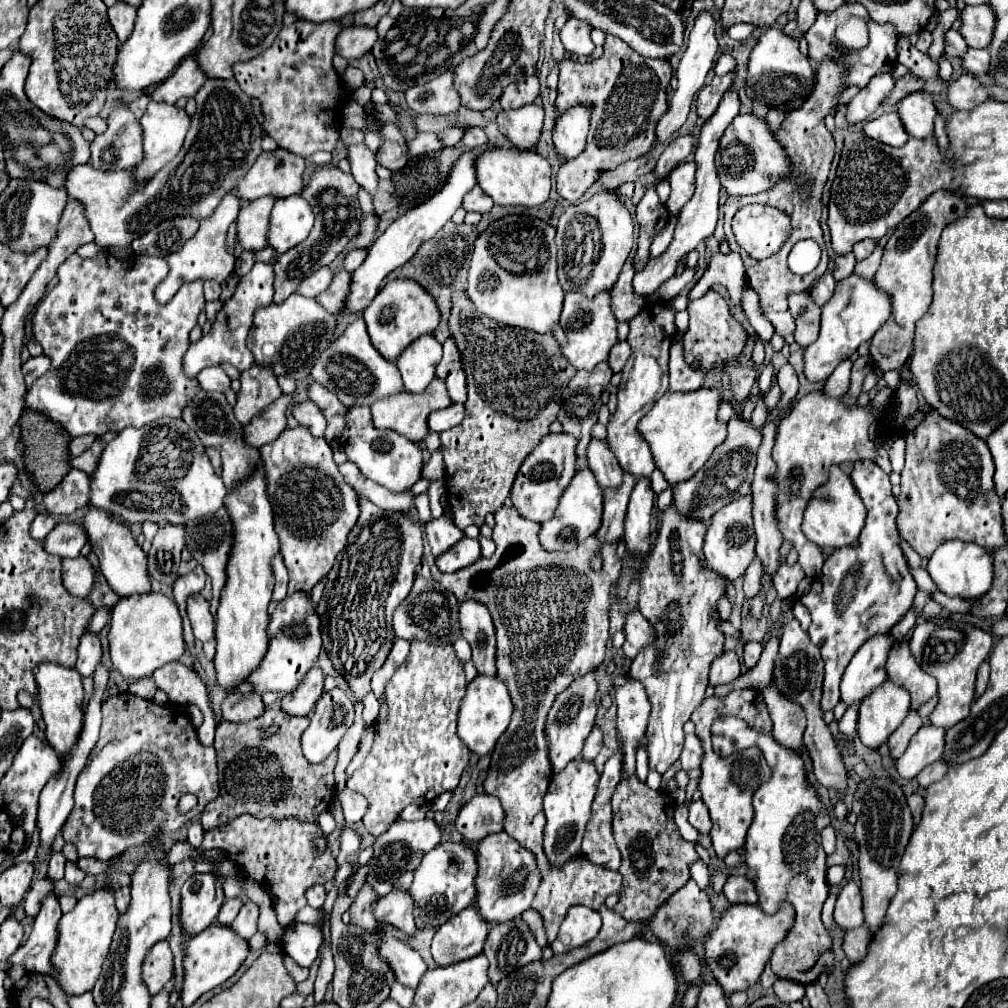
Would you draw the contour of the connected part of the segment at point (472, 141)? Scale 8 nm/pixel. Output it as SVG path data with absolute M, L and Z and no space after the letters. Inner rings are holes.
M475 126L475 128L471 128L469 132L465 132L463 144L465 144L467 150L471 150L471 148L479 148L479 146L489 144L489 138L487 138L487 134L485 134L481 128Z

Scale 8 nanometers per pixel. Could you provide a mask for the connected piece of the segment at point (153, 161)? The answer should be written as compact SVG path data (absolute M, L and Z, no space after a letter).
M151 100L151 104L147 106L147 112L139 120L139 124L143 128L143 160L133 168L133 176L135 176L135 184L145 184L147 178L153 178L153 174L157 174L157 170L161 170L167 162L171 162L177 156L177 152L183 146L191 120L185 114L185 110Z

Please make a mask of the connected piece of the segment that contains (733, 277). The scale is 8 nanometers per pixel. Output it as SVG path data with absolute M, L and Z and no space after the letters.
M715 252L709 258L709 266L707 266L705 274L695 282L695 286L689 290L687 298L689 300L701 298L713 284L727 286L729 294L731 294L731 302L739 308L739 300L741 300L743 286L745 286L745 268L743 268L743 260L737 252L731 252L731 254Z

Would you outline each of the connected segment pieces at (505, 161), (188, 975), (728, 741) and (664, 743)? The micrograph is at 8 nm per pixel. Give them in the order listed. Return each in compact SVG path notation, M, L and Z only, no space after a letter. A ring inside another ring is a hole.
M493 148L477 156L475 162L477 182L495 204L501 206L541 206L549 198L551 190L551 166L533 150L519 148Z
M211 924L209 928L205 928L197 936L193 936L183 954L183 970L185 970L185 980L183 980L183 988L181 988L183 1006L191 1006L193 1002L197 1002L197 998L201 994L217 988L225 980L229 980L237 972L237 968L243 964L247 954L249 954L247 942L241 940L237 934L233 934L233 930L229 926Z
M734 716L717 718L711 726L711 733L713 750L721 757L759 746L767 758L771 778L759 786L759 792L753 794L755 816L743 846L747 864L745 876L755 884L759 906L765 914L775 914L777 906L783 902L791 904L795 910L795 924L791 926L787 938L783 938L771 954L771 970L779 978L803 984L815 982L823 972L829 972L825 968L831 968L835 958L831 950L831 938L825 934L825 926L821 922L821 908L829 894L829 884L825 878L827 854L821 846L821 830L831 824L831 816L823 802L819 802L815 788L807 782L801 754L779 746L771 733L758 733Z
M669 506L647 566L639 574L639 612L653 626L655 644L645 646L639 654L639 660L643 660L643 666L649 670L633 670L631 664L631 676L645 686L651 702L647 754L649 770L657 770L659 774L665 774L679 758L683 748L683 724L705 698L709 666L723 652L723 634L717 628L717 600L725 594L727 580L701 564L705 530L707 526L703 522L685 518ZM683 640L689 640L687 648L681 648Z

